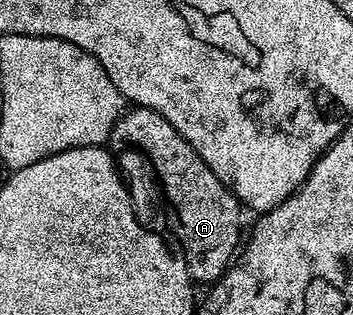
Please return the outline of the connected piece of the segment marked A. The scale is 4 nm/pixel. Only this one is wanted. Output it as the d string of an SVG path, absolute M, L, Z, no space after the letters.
M134 106L123 112L112 130L108 144L111 149L135 148L150 163L162 187L166 220L178 239L177 247L186 260L191 281L199 285L213 285L231 267L244 236L243 209L236 197L226 189L224 182L220 182L220 178L216 178L216 174L212 174L212 170L208 170L208 162L204 162L204 158L192 150L176 126L172 126L168 118L156 114L156 110Z

